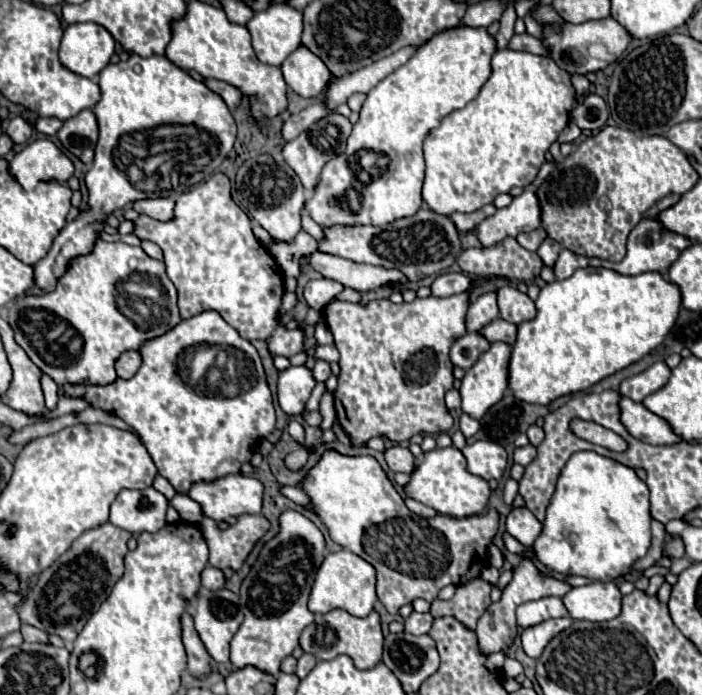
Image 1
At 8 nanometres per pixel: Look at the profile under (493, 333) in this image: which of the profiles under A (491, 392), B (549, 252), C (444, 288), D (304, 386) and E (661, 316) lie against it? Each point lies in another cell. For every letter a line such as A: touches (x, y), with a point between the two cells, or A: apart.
A: touches (503, 342)
B: apart
C: apart
D: apart
E: touches (516, 335)

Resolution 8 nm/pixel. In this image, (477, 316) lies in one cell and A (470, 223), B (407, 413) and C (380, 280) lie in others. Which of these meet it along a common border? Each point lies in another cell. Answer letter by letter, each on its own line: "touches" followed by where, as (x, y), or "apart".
A: apart
B: touches (465, 317)
C: apart

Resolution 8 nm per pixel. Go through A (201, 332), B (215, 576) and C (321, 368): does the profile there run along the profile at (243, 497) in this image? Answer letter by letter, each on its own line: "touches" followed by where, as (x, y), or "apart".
A: touches (212, 480)
B: apart
C: apart

